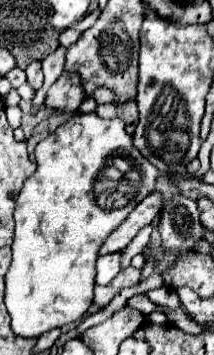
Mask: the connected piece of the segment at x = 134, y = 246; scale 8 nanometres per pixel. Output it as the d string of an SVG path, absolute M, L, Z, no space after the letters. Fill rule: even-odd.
M148 225L140 230L132 242L130 242L130 244L122 250L121 270L130 266L131 259L135 255L142 253L144 247L148 244L153 231L153 226L151 226L152 225Z

